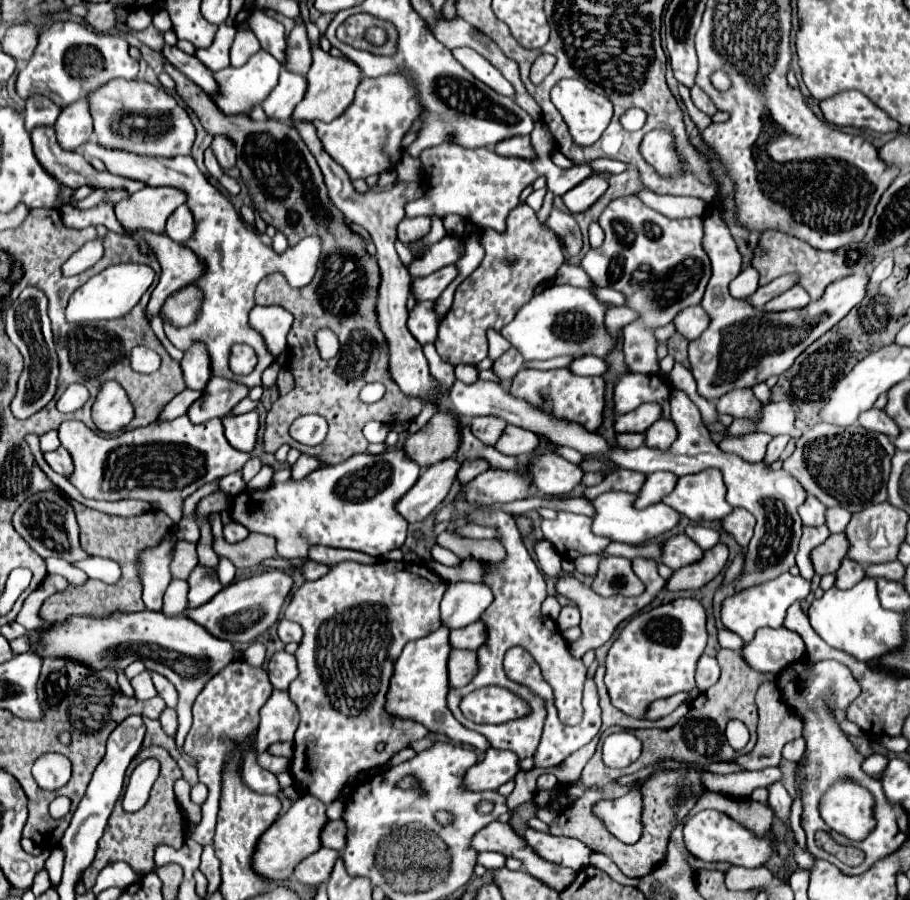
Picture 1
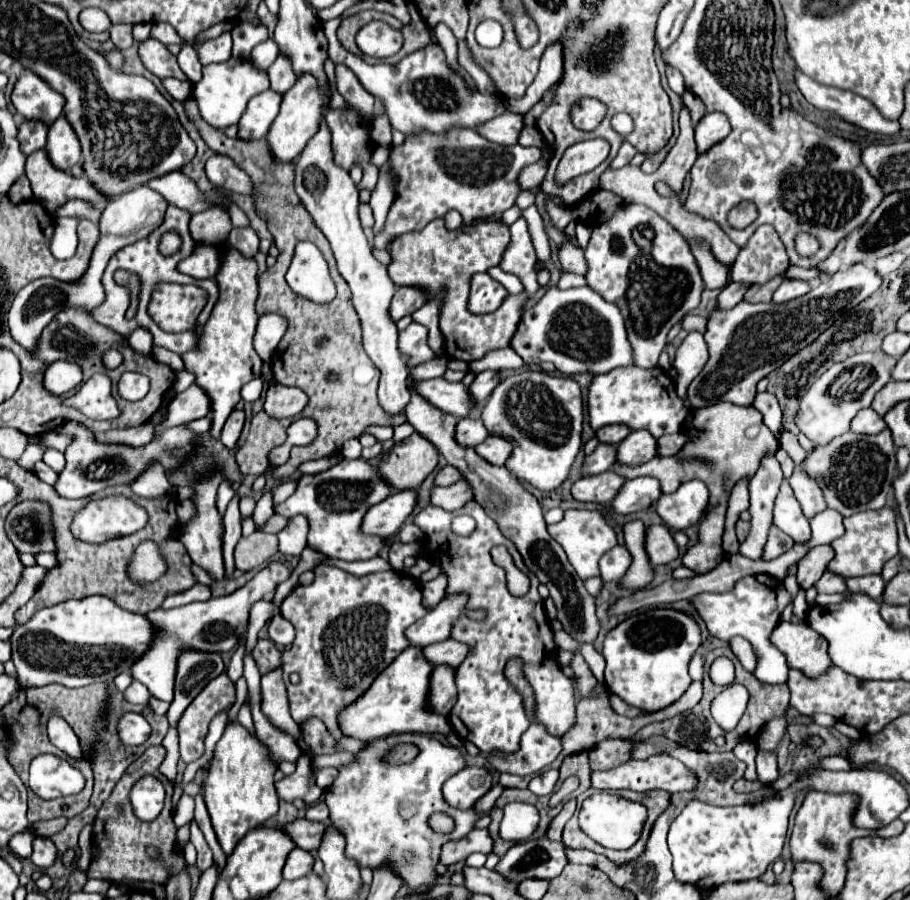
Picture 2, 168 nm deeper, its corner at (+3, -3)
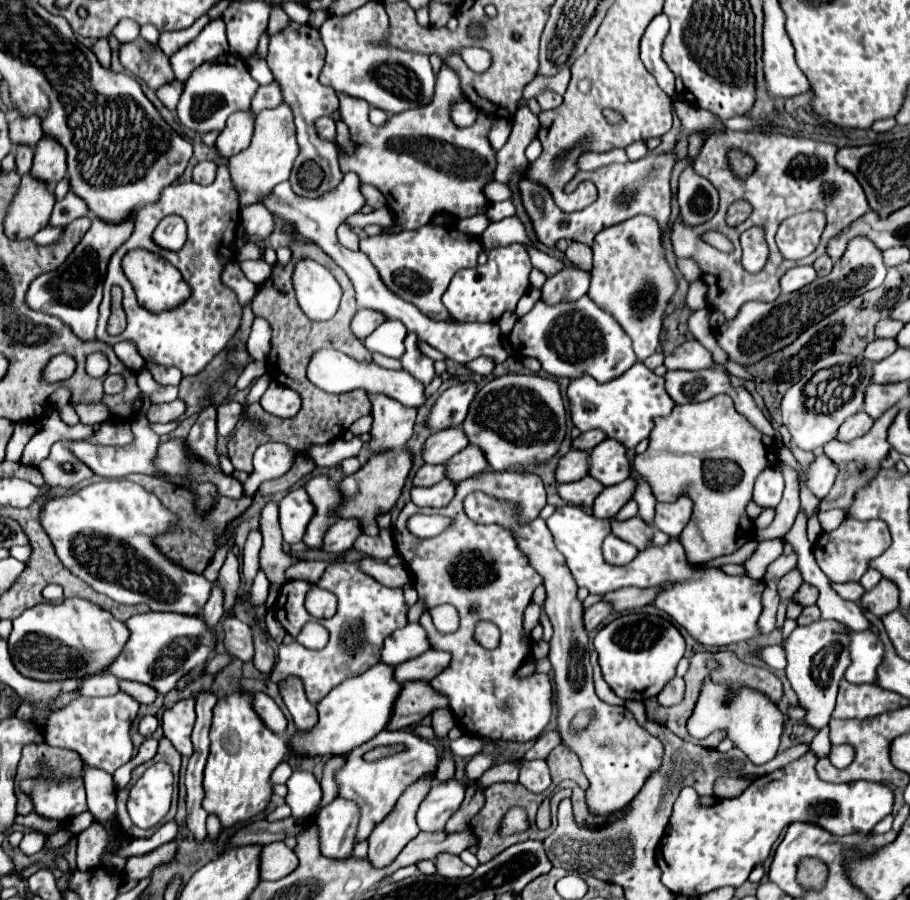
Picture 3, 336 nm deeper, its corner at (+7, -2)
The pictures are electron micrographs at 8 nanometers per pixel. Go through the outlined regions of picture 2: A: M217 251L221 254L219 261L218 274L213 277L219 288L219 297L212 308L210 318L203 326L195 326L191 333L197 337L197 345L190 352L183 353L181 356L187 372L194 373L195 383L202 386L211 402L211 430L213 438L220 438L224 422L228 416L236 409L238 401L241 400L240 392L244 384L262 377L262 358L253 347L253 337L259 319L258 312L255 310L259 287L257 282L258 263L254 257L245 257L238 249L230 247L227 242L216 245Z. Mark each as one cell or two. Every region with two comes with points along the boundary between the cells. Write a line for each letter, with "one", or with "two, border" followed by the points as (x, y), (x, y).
A: one

